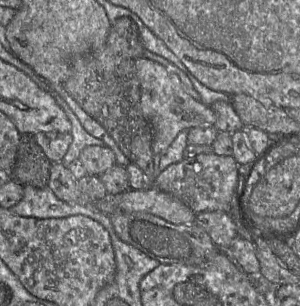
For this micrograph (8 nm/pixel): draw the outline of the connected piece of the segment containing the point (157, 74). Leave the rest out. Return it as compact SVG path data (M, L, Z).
M144 57L135 61L135 69L140 82L141 110L153 129L152 151L154 155L162 155L183 130L214 126L215 112L211 107L187 94L177 75L167 71L159 63Z

